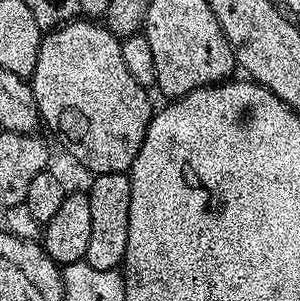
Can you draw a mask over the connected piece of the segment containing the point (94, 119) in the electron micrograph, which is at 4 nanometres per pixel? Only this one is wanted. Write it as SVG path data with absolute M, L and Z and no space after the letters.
M74 19L61 28L52 32L46 32L41 38L39 47L39 60L35 63L35 71L31 78L35 103L41 112L41 120L44 128L49 128L51 132L58 133L61 141L65 144L65 149L82 165L85 169L90 169L90 174L99 173L123 173L132 169L135 159L139 155L139 147L143 147L143 139L147 135L147 127L155 112L155 105L149 102L150 94L127 71L126 65L123 64L123 51L121 50L121 41L104 24L98 23L93 19Z

